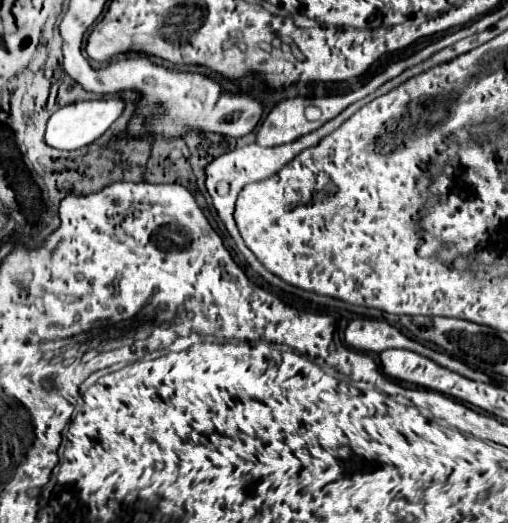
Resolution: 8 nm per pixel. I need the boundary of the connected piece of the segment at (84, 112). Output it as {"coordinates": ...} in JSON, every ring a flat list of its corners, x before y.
{"coordinates":[[121,97,91,99,91,101,79,101,79,103,65,105,51,115,51,119,47,123,45,141,47,141,47,145,51,145,55,149,65,149,65,151,85,147,85,145,93,143,95,139,99,139,111,127,111,123,123,113,125,105,127,105,125,99,121,99]]}

